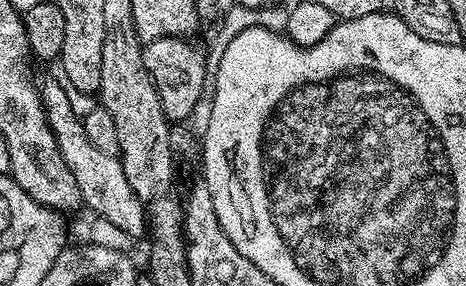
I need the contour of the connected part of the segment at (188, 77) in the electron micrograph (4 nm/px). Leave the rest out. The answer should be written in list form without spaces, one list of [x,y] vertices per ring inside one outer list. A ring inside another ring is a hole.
[[[163,37],[147,42],[143,46],[144,66],[158,91],[162,111],[169,122],[184,123],[196,109],[204,93],[204,80],[209,80],[210,65],[204,62],[204,53],[195,45],[195,40],[179,37]]]

